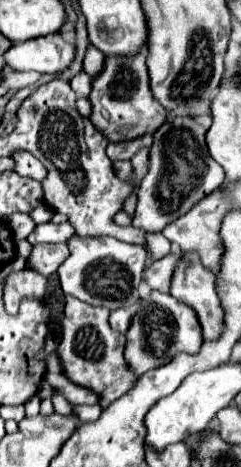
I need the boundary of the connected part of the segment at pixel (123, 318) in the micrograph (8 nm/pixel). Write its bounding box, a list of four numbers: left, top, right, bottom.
[110,308,130,332]

